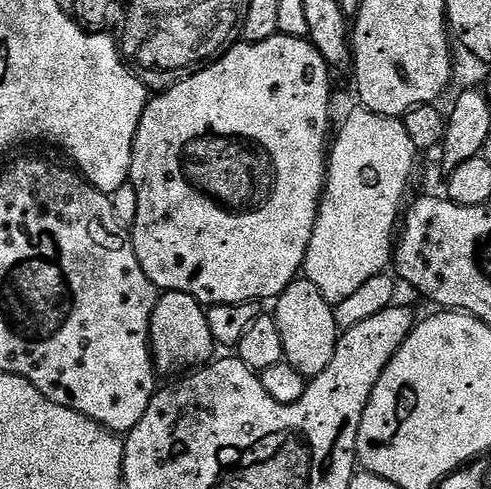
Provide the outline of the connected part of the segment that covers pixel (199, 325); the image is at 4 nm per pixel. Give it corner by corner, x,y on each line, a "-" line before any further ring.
169,290
160,293
151,317
151,357
155,360
156,371
160,375
179,376
206,366
216,357
215,353
217,347
213,332
209,332
209,320
203,303
185,292

